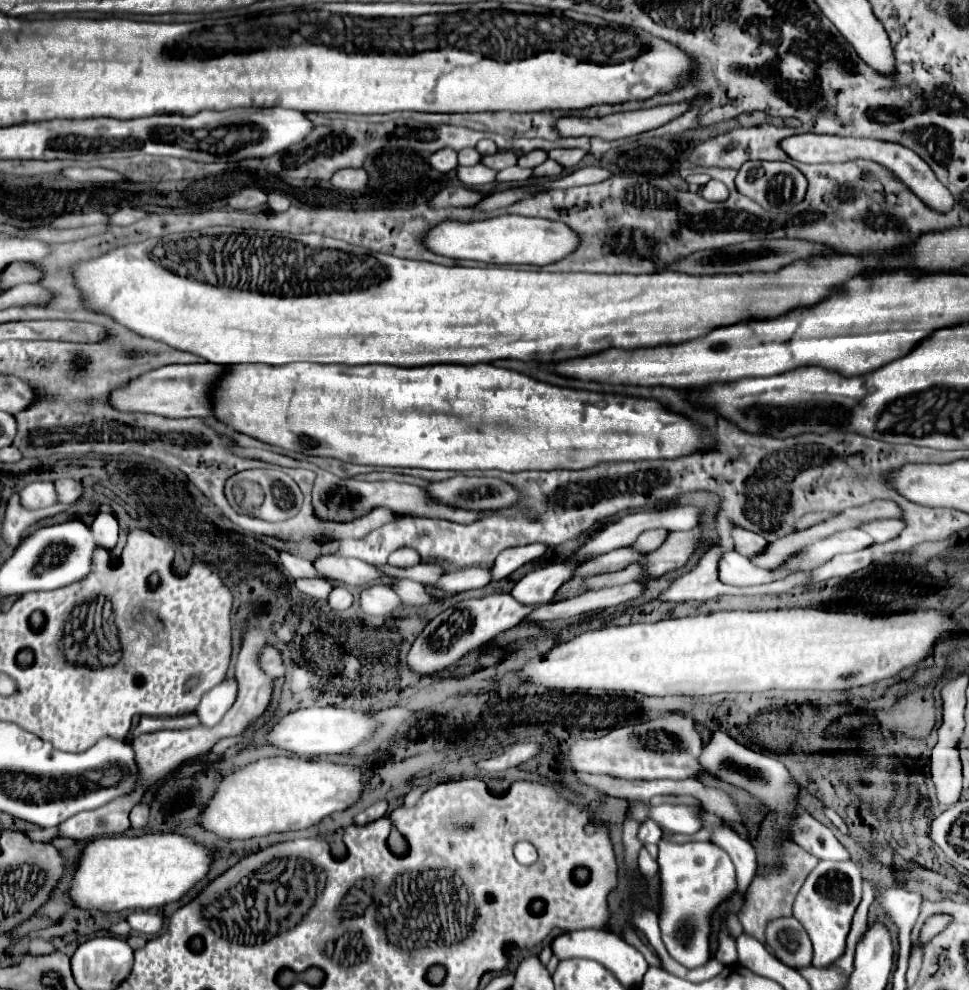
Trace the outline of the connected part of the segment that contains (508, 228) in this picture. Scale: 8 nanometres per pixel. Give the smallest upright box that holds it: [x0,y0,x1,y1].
[425,215,579,265]

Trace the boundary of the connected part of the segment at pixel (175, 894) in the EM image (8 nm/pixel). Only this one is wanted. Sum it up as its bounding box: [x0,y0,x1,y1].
[71,833,213,911]

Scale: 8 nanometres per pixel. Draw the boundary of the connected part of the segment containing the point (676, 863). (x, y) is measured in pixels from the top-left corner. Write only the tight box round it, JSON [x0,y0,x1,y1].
[659,839,735,967]

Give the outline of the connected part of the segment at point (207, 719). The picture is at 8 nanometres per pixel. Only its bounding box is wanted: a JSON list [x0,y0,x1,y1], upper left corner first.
[195,677,237,725]

